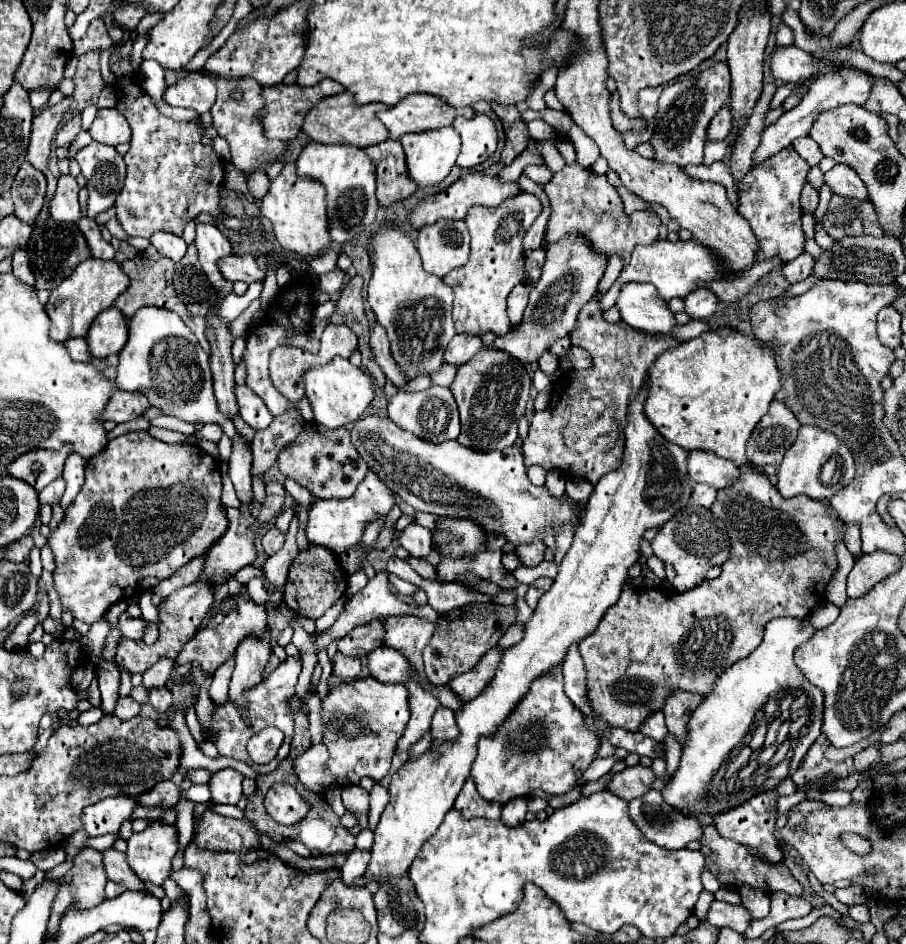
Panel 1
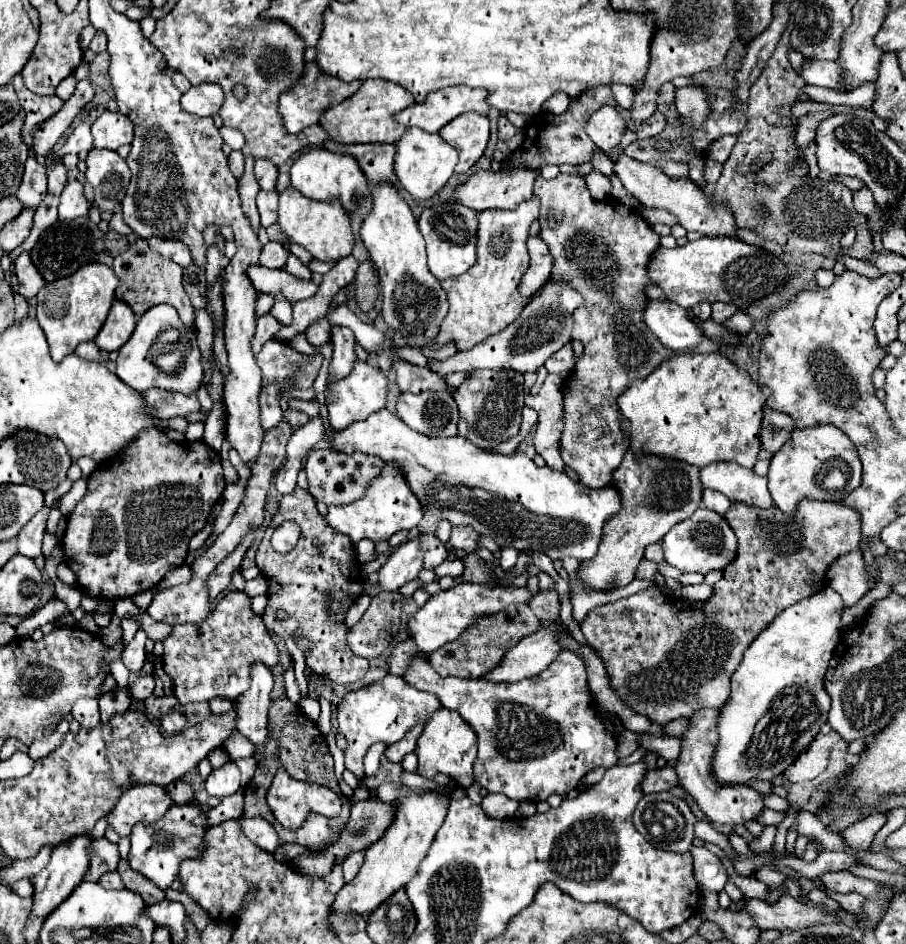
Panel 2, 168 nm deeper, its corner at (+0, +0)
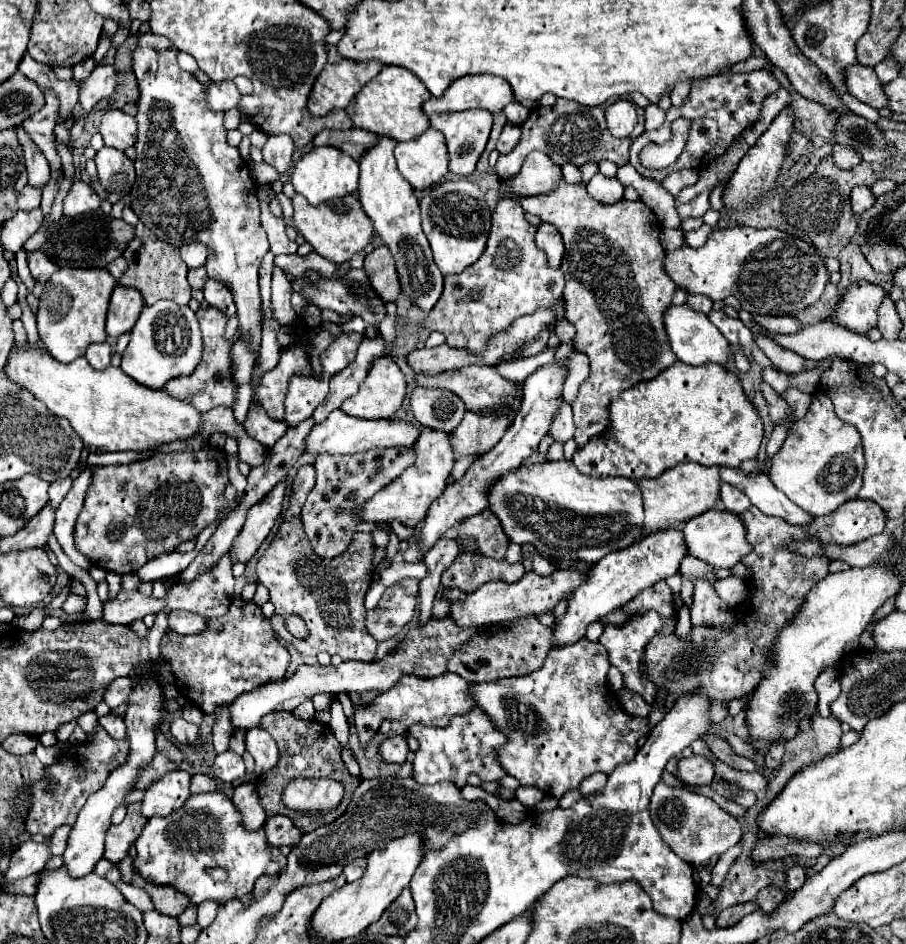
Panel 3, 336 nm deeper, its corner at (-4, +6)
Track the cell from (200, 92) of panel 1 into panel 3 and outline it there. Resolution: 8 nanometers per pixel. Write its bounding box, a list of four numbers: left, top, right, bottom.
[206,81,240,111]

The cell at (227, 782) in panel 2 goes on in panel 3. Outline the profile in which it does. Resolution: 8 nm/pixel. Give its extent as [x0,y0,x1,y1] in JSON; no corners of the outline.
[214,751,246,783]

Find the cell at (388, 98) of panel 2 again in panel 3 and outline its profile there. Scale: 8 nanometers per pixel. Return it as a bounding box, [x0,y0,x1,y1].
[346,67,432,141]

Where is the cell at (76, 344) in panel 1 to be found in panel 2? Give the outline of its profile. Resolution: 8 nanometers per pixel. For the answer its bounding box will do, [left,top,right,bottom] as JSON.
[76,341,102,361]

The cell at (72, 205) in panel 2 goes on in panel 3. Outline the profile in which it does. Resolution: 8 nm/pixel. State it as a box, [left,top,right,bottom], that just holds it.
[64,179,100,217]

